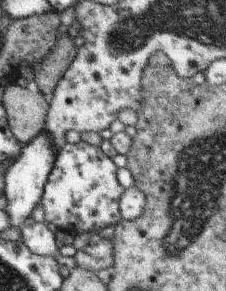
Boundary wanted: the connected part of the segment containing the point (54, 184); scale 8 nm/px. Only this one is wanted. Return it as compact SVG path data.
M85 141L74 145L66 143L57 155L41 203L47 222L59 230L65 229L80 234L94 233L120 223L123 220L120 202L126 189L120 183L120 169L115 165L115 161L107 157L101 147Z

